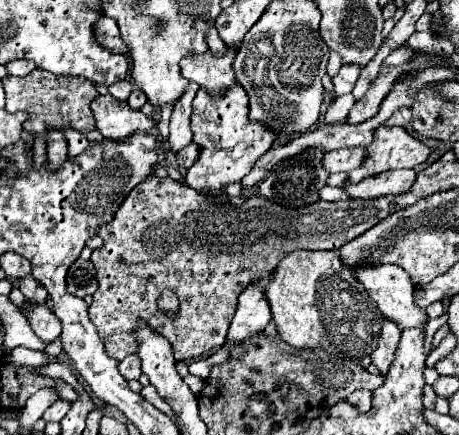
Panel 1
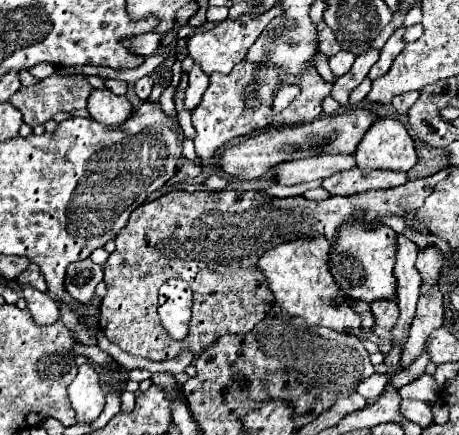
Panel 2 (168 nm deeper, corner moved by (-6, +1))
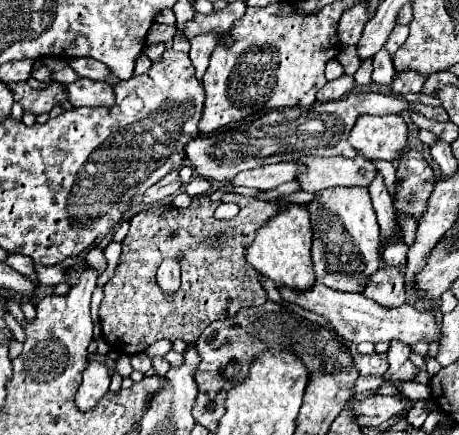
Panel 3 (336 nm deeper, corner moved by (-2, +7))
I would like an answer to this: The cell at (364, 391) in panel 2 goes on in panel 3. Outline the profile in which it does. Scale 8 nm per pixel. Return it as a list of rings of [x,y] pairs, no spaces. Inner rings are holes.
[[[356,353],[354,355],[354,365],[360,369],[360,375],[378,375],[378,377],[382,377],[384,371],[388,369],[388,359],[386,359],[386,353],[384,355],[378,355],[378,353],[360,355],[360,353]]]

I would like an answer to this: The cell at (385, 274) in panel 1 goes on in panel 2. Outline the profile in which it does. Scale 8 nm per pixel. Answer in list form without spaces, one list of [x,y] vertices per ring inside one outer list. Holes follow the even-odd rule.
[[[348,221],[338,231],[338,241],[330,249],[330,271],[342,291],[354,299],[366,303],[374,301],[394,301],[396,299],[396,233],[382,225],[376,229],[364,229],[360,223]]]

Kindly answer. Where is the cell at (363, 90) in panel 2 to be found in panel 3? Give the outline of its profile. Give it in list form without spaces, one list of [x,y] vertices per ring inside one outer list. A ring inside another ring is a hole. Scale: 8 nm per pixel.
[[[368,57],[368,59],[362,61],[362,67],[356,71],[354,79],[356,79],[358,85],[368,85],[372,81],[370,75],[372,75],[372,57]]]

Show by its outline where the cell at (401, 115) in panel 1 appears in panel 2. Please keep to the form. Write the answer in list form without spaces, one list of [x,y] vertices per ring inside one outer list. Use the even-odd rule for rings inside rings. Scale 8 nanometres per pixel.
[[[416,91],[414,93],[404,93],[404,95],[400,95],[400,97],[396,97],[392,101],[392,107],[394,107],[396,113],[406,115],[410,111],[410,107],[416,103],[416,99],[418,99],[418,93]]]

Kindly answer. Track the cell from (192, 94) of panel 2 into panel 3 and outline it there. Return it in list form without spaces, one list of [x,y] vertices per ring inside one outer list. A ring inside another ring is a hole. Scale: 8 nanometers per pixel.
[[[202,33],[190,41],[190,45],[192,45],[190,47],[190,59],[192,59],[192,65],[196,67],[198,79],[202,79],[202,75],[208,67],[210,55],[212,55],[214,47],[218,45],[218,37],[220,37],[220,33]]]

